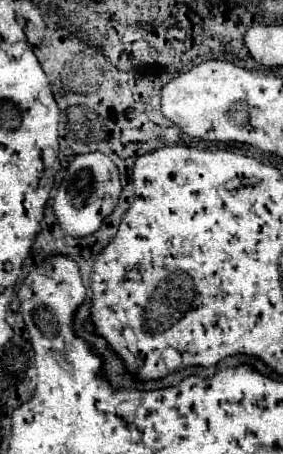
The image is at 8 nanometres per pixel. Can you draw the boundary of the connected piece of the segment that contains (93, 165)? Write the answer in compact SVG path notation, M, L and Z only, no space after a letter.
M93 151L93 153L75 155L67 167L65 177L69 179L61 181L53 199L55 215L67 235L77 235L77 237L91 235L103 225L103 219L113 211L113 207L119 201L121 195L119 171L105 153Z

